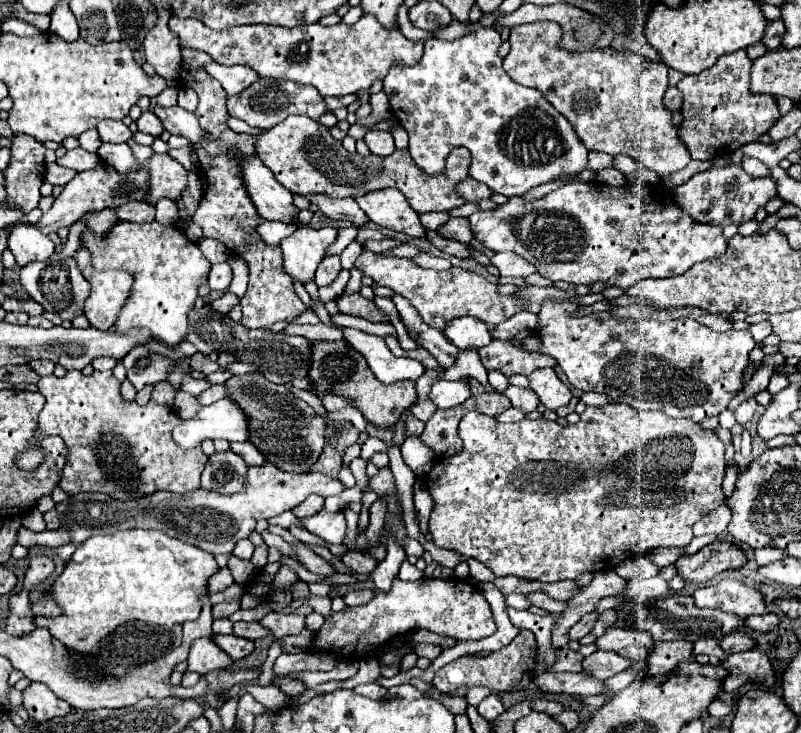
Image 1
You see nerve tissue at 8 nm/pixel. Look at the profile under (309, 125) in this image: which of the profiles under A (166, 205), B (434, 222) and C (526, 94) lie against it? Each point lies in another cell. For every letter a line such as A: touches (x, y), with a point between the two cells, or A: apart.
A: apart
B: touches (433, 211)
C: touches (445, 161)

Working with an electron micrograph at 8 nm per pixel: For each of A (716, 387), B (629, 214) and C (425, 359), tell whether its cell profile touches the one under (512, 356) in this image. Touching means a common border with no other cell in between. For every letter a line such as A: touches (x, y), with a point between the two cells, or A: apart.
A: touches (548, 355)
B: apart
C: apart

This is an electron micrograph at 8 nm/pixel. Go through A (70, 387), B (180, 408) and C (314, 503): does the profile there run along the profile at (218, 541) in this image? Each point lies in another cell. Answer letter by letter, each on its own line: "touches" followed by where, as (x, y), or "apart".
A: touches (167, 491)
B: apart
C: touches (306, 498)

